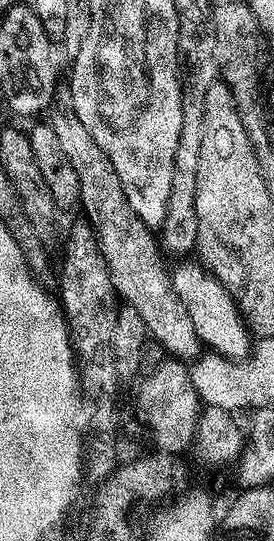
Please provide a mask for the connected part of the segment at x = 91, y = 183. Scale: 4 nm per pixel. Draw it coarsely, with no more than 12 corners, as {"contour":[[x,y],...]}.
{"contour":[[72,107],[52,109],[114,291],[170,357],[203,343],[154,229]]}

